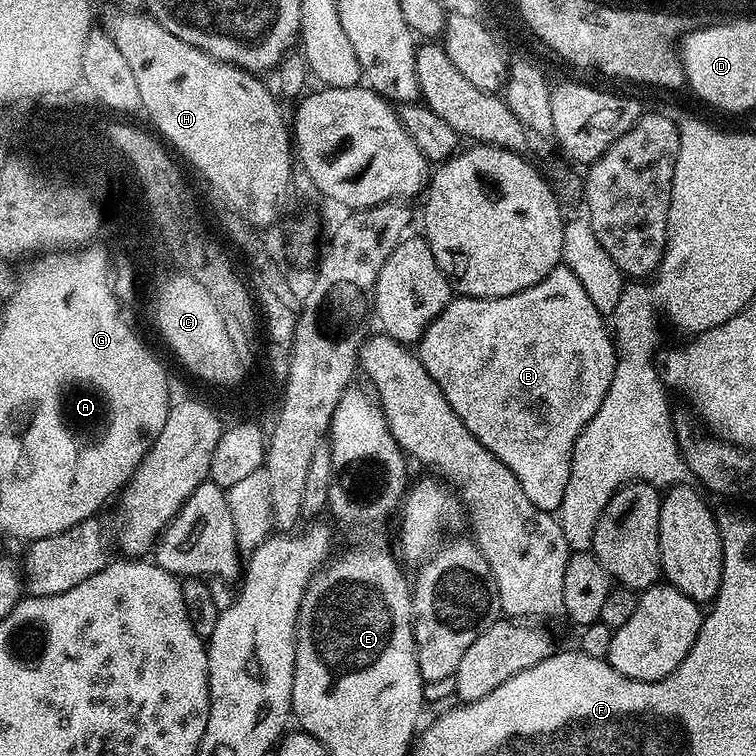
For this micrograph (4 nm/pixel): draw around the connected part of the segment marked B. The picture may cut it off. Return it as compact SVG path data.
M555 266L537 284L518 294L493 300L483 300L473 296L460 296L449 300L448 305L440 311L438 318L434 318L434 322L430 322L430 326L418 341L418 355L422 366L426 366L426 370L434 378L455 413L462 418L466 428L478 438L481 446L491 456L502 461L514 474L514 478L518 478L518 486L522 486L522 494L526 494L526 498L530 498L530 502L534 502L534 506L538 506L538 510L543 512L559 513L562 494L566 494L566 482L570 482L572 451L578 434L587 426L590 418L594 418L598 406L602 406L602 398L606 398L606 390L610 390L610 382L614 378L618 353L613 333L611 331L608 333L604 320L606 320L605 313L594 306L589 295L586 294L585 287L575 274L565 266Z

